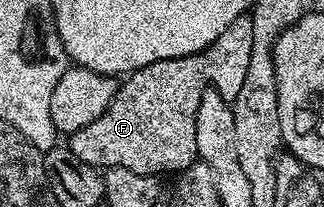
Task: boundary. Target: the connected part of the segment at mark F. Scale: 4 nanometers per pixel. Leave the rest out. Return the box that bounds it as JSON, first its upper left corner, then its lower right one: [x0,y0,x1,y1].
[70,56,208,177]

